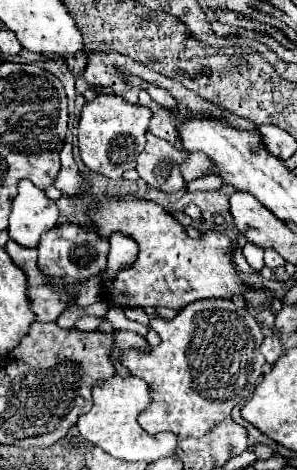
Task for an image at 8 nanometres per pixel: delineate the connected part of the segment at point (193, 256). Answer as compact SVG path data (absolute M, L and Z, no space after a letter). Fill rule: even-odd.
M135 196L101 200L93 212L95 230L101 236L109 236L119 230L129 234L139 244L139 256L129 270L121 270L113 282L105 282L105 302L121 308L129 306L165 306L165 308L185 308L187 304L213 298L213 296L243 296L253 304L265 302L265 294L253 286L245 286L231 262L229 246L231 240L221 232L205 232L199 240L187 236L181 224L167 214L159 204L149 200L139 200Z

